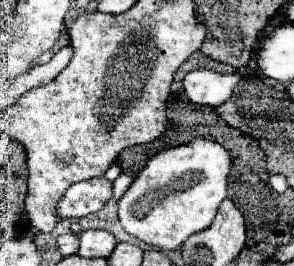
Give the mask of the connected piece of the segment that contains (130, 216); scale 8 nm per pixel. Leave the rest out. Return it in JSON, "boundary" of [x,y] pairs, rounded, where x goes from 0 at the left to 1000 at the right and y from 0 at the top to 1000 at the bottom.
{"boundary":[[[663,523],[636,545],[548,568],[514,590],[514,613],[500,613],[439,718],[405,748],[418,861],[527,936],[609,936],[636,891],[724,838],[745,763],[772,741],[779,635],[786,583],[731,530]]]}

